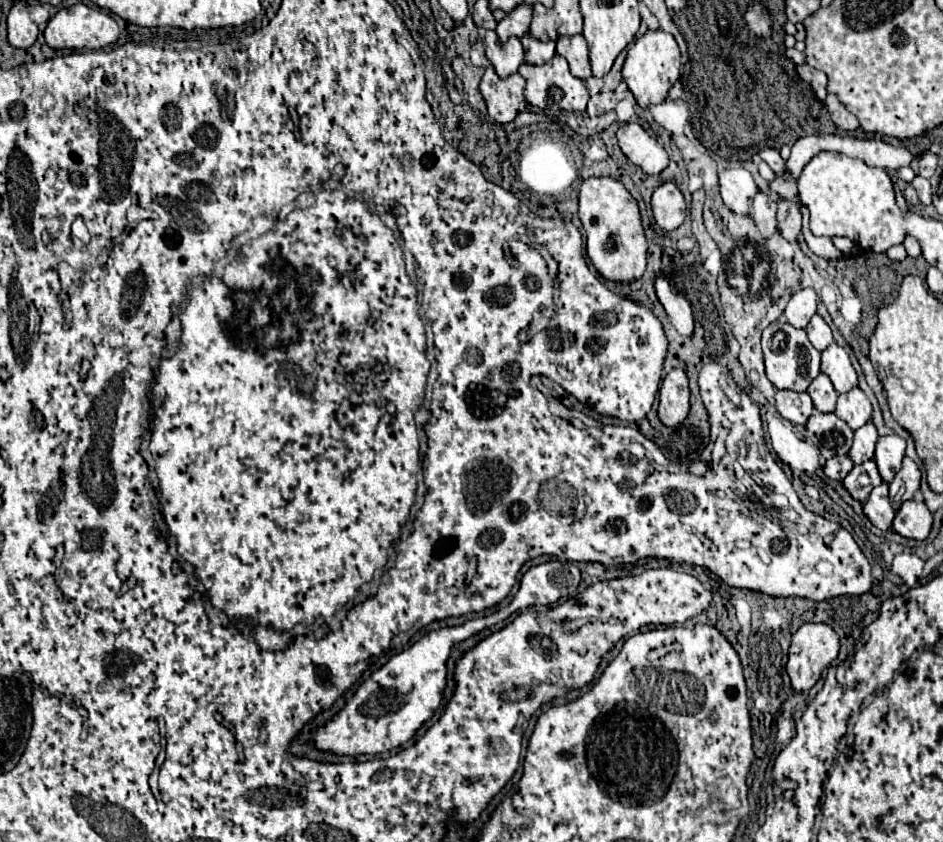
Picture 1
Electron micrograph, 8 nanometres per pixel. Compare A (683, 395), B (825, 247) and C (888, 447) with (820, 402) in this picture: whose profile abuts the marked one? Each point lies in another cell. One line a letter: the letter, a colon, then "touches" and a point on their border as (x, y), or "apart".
A: apart
B: apart
C: apart

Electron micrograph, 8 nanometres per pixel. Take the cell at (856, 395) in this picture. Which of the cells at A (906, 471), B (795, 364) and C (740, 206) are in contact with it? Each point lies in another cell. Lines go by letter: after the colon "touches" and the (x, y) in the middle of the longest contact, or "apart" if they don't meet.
A: apart
B: apart
C: apart

